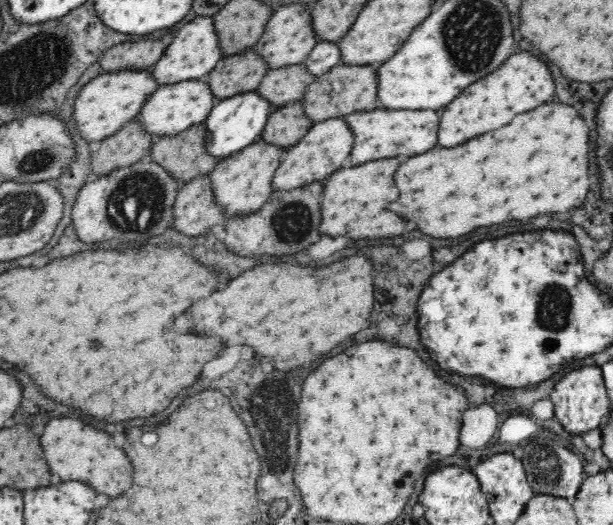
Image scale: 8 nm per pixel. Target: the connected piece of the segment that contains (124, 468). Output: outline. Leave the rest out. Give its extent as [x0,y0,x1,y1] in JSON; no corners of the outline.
[40,418,132,497]

